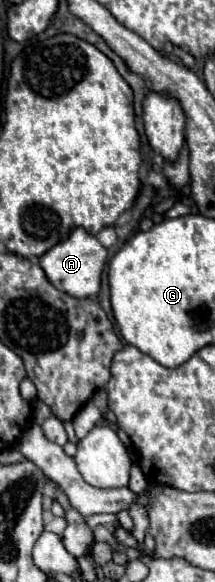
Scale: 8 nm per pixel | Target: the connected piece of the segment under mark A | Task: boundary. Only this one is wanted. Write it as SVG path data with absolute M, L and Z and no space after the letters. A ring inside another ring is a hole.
M74 229L70 233L70 237L58 245L54 245L48 253L44 253L40 257L40 265L46 271L48 281L52 281L52 285L64 293L68 293L70 297L76 299L88 299L88 297L96 297L100 293L100 275L106 263L108 251L106 247L88 231L84 229Z

